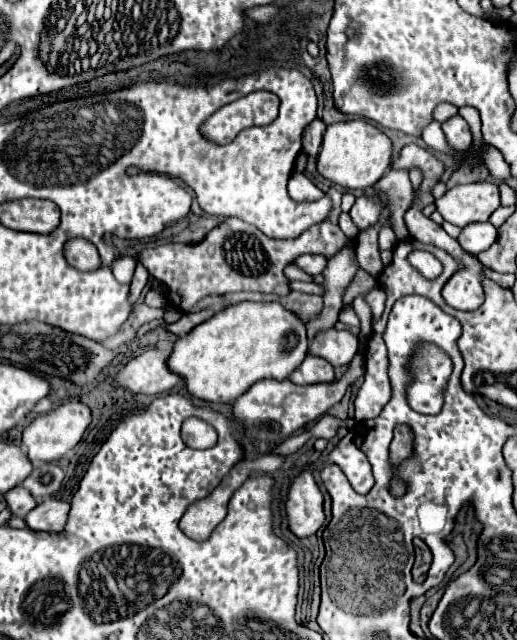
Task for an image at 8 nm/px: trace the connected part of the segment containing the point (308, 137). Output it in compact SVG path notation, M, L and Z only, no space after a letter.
M315 118L305 130L303 130L303 152L309 154L309 156L317 156L319 154L319 146L321 146L321 140L323 140L323 132L325 132L325 124Z

